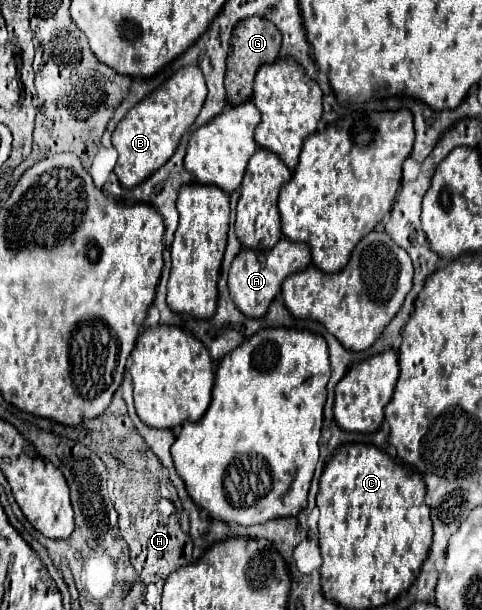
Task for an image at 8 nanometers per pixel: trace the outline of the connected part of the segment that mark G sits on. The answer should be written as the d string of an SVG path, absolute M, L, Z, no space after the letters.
M255 16L255 18L247 18L235 26L233 38L231 38L231 52L227 56L227 76L225 76L227 102L231 106L239 106L239 104L251 100L253 80L255 80L259 66L273 64L279 58L279 50L281 50L281 34L275 28L275 24L271 24L269 20Z

